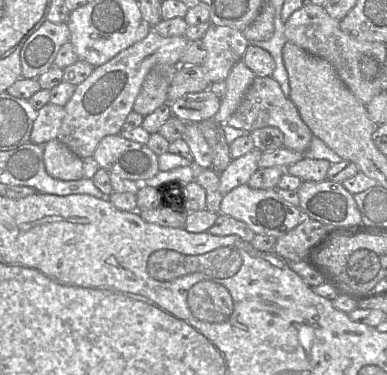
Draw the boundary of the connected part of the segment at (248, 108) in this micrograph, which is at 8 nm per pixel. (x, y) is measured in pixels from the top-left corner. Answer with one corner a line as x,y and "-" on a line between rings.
256,77
246,91
236,111
228,119
231,127
243,130
246,134
263,128
277,127
284,135
283,147
305,153
310,147
313,134
302,120
297,107
287,98
279,83
272,77

